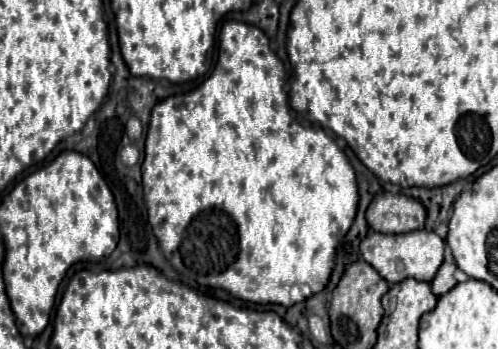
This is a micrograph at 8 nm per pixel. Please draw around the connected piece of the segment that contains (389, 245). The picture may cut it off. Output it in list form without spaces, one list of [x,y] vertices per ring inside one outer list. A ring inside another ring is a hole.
[[[419,229],[419,231],[411,231],[411,233],[403,233],[403,235],[385,235],[385,233],[375,233],[371,231],[363,241],[361,241],[361,257],[377,269],[377,273],[389,283],[389,285],[397,285],[409,277],[417,279],[417,281],[425,281],[431,283],[435,273],[439,271],[441,263],[443,263],[443,249],[445,243],[439,235],[435,235],[433,231],[427,229]]]

